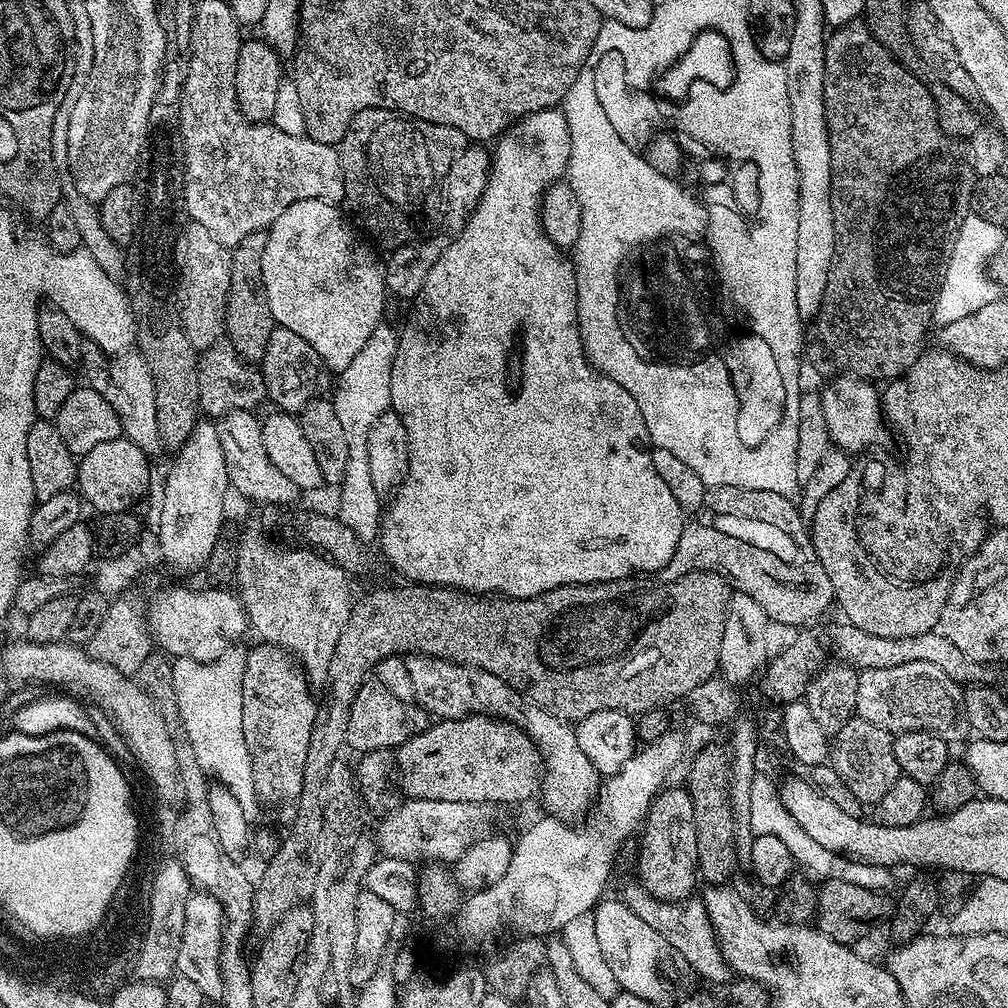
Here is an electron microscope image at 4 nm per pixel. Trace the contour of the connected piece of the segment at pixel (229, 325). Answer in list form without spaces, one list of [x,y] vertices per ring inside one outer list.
[[[267,231],[255,232],[246,234],[246,238],[242,238],[242,242],[231,249],[230,294],[224,319],[227,343],[232,345],[242,360],[255,365],[259,365],[266,354],[266,341],[269,340],[272,329],[277,327],[276,319],[270,314],[266,286],[262,282],[262,254],[266,254],[267,241]]]

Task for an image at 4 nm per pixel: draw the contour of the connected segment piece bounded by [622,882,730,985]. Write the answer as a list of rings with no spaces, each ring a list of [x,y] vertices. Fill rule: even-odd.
[[[638,882],[625,886],[622,899],[624,905],[634,910],[634,914],[638,914],[642,922],[646,922],[646,926],[658,930],[658,934],[662,934],[662,938],[668,943],[669,949],[673,953],[677,952],[702,979],[713,980],[716,984],[722,983],[721,985],[729,979],[728,963],[724,961],[724,956],[720,953],[716,931],[712,928],[712,923],[709,922],[703,903],[699,899],[662,902],[650,895]]]

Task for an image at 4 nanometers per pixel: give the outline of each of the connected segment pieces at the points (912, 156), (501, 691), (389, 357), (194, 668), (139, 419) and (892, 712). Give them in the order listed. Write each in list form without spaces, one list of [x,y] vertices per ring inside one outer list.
[[[857,18],[846,22],[840,28],[827,33],[824,42],[824,117],[826,130],[830,142],[830,170],[832,171],[832,197],[830,206],[834,210],[834,238],[840,236],[840,245],[832,259],[826,282],[826,294],[820,303],[820,312],[807,325],[806,339],[802,344],[802,352],[806,357],[806,364],[824,378],[838,376],[855,376],[869,382],[887,382],[903,376],[914,362],[925,351],[924,335],[928,327],[933,327],[934,313],[937,311],[936,296],[940,293],[940,286],[944,283],[944,269],[948,266],[948,257],[952,254],[952,245],[956,242],[956,235],[965,216],[969,215],[972,203],[972,185],[974,173],[969,157],[959,148],[957,137],[948,136],[940,130],[940,119],[936,113],[936,103],[930,94],[928,84],[920,81],[917,73],[906,70],[898,63],[874,38],[867,23]]]
[[[419,654],[411,655],[406,666],[412,680],[413,699],[429,715],[436,715],[440,720],[487,715],[515,724],[534,741],[542,761],[540,799],[547,815],[565,822],[574,818],[580,820],[587,815],[597,799],[602,777],[578,746],[576,731],[567,721],[530,703],[520,692],[507,686],[502,678],[476,667]]]
[[[381,322],[374,334],[358,350],[357,356],[350,361],[336,377],[336,393],[330,396],[334,410],[338,414],[338,422],[342,422],[342,434],[346,434],[348,443],[348,465],[344,471],[344,479],[339,487],[338,504],[382,504],[382,498],[374,490],[374,482],[370,482],[370,462],[366,454],[366,442],[370,434],[370,426],[378,422],[382,413],[389,411],[390,374],[394,370],[394,358],[398,350],[398,332],[388,322]]]
[[[229,650],[211,664],[200,664],[188,656],[171,661],[174,674],[174,693],[178,702],[178,714],[181,715],[181,729],[185,738],[194,748],[194,755],[205,772],[215,783],[221,784],[234,794],[235,800],[250,822],[256,822],[262,811],[262,805],[254,790],[254,774],[250,754],[246,750],[246,738],[242,734],[242,674],[244,673],[243,651]]]
[[[88,344],[81,356],[82,369],[88,378],[89,387],[101,394],[111,408],[120,416],[120,426],[123,435],[134,442],[149,456],[162,448],[158,434],[157,398],[154,393],[153,376],[149,373],[143,359],[139,356],[125,357],[123,368],[114,364],[107,353],[96,345]]]
[[[904,662],[902,666],[889,666],[886,670],[863,669],[858,675],[858,702],[856,703],[856,716],[866,722],[874,722],[889,734],[901,732],[929,732],[941,736],[943,740],[967,741],[970,729],[967,716],[964,713],[965,689],[951,680],[938,666],[930,666],[930,662]]]

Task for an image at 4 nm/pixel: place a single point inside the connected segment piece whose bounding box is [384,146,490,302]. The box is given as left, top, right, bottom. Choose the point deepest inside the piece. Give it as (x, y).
(465, 182)

